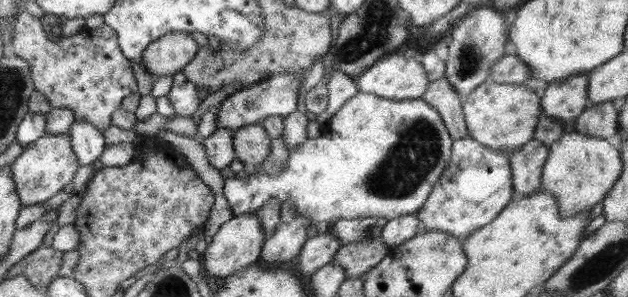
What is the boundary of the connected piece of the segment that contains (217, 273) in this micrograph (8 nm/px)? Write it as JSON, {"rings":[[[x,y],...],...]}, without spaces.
{"rings":[[[255,212],[235,215],[231,220],[222,224],[212,236],[211,242],[208,243],[204,251],[203,259],[201,259],[202,272],[209,278],[221,280],[242,271],[248,264],[258,262],[266,237]]]}

